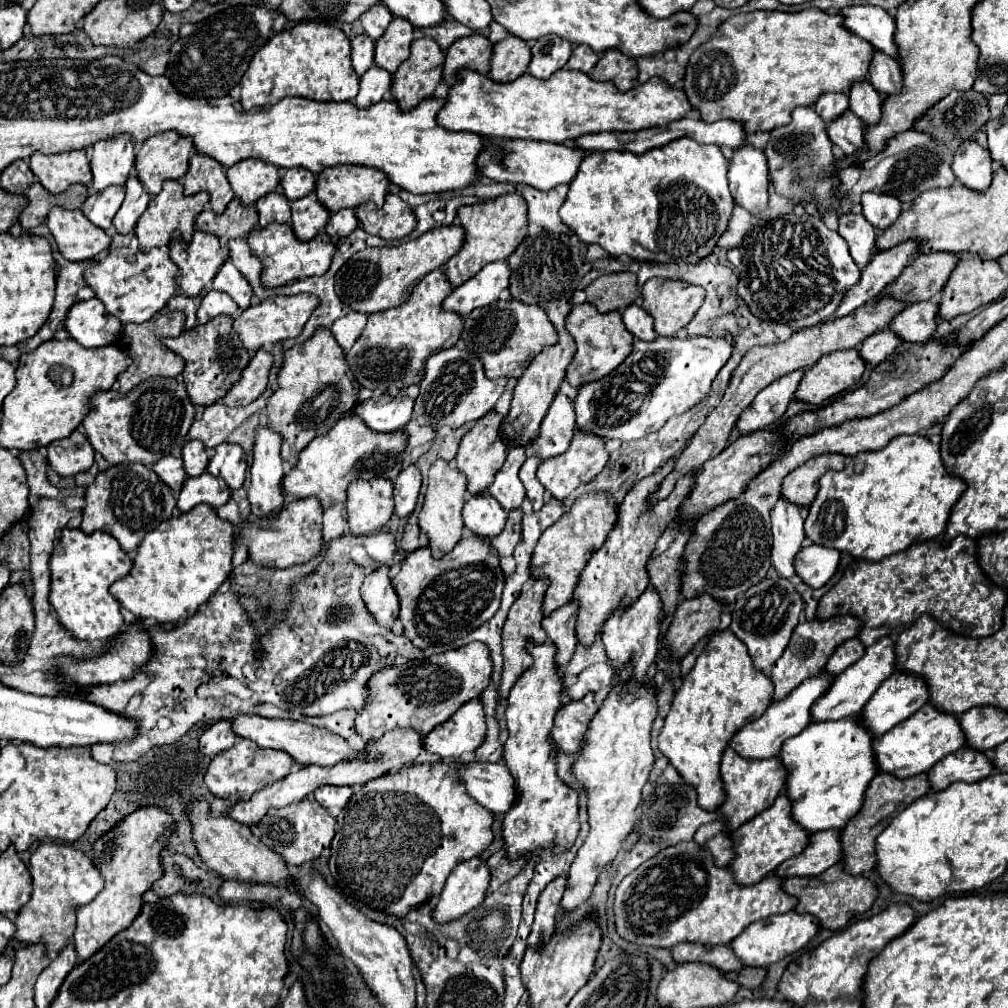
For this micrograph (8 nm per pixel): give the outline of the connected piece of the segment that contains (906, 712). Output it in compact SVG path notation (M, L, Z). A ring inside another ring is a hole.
M893 674L879 686L879 690L871 696L867 706L861 710L861 724L869 732L875 732L879 736L883 732L891 730L895 724L907 720L925 702L927 702L927 686L923 686L923 682L915 682L915 678L911 678L911 674Z

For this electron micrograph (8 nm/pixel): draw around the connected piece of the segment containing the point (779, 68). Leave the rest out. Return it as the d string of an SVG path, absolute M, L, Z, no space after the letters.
M819 8L801 12L741 12L723 22L717 34L691 54L683 90L705 122L729 118L743 122L747 132L771 132L773 128L787 126L797 106L813 106L821 94L847 92L853 84L863 82L873 52L875 48L871 44L857 38L851 30L845 30L841 14L827 14Z

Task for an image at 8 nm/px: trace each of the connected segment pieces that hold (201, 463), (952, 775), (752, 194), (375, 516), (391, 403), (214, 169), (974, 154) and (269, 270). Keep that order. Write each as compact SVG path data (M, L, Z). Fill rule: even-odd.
M189 440L183 446L183 466L187 476L199 476L205 472L207 468L207 454L205 454L205 446L199 440Z
M965 746L957 752L945 756L939 760L929 772L927 780L931 790L945 790L953 782L977 782L987 778L995 768L991 766L991 760L983 752L967 750Z
M743 146L743 150L735 150L735 156L731 160L729 168L729 188L733 194L733 200L737 206L745 208L751 214L761 214L767 208L769 200L769 180L767 180L767 158L761 150L753 146Z
M385 478L353 482L347 490L347 522L355 536L383 528L393 514L393 484Z
M383 394L379 398L369 398L355 406L355 414L373 432L397 432L411 422L413 400L405 394Z
M193 152L189 160L189 170L183 176L185 194L195 194L199 190L207 190L211 194L209 206L215 214L223 214L227 204L233 200L233 190L227 182L225 168L211 156Z
M963 142L959 146L951 170L963 186L975 192L985 192L991 186L991 156L977 142Z
M271 224L267 228L251 230L249 248L255 258L261 260L261 282L265 288L277 288L287 284L289 280L301 280L309 276L321 276L327 272L335 246L327 234L319 234L309 242L299 242L289 224Z

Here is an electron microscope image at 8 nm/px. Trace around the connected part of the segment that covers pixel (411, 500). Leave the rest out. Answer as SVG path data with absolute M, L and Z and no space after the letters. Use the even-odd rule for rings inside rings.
M417 466L401 470L401 474L395 480L395 514L399 518L407 518L415 510L419 490L421 490L421 474Z

